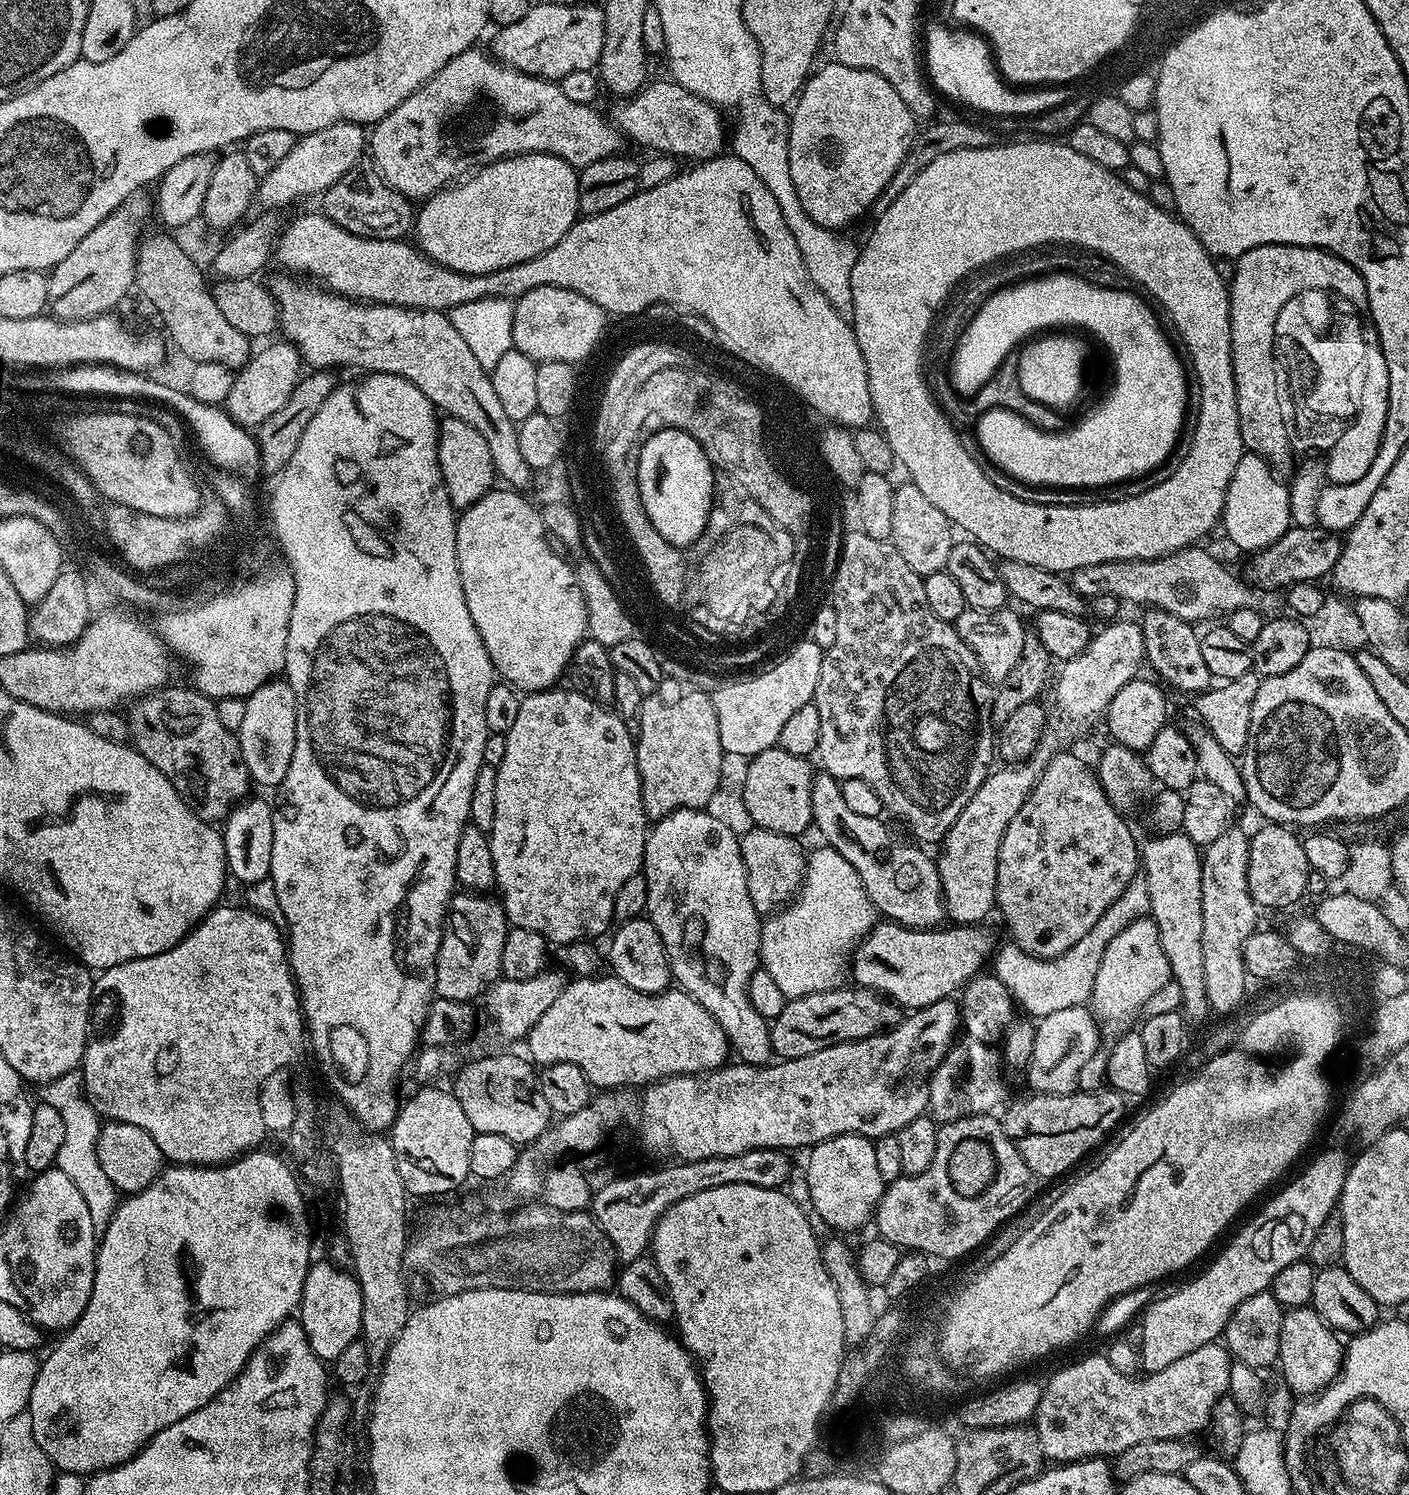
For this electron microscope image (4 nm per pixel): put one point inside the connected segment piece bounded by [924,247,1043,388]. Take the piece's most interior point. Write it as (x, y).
(975, 290)

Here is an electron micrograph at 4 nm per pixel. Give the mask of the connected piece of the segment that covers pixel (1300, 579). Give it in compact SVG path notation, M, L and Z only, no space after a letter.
M1319 526L1312 528L1289 527L1278 542L1266 546L1251 557L1252 565L1248 572L1251 583L1265 590L1284 590L1290 584L1306 584L1320 582L1331 573L1332 567L1338 562L1338 554L1342 543L1341 537L1335 532L1328 532Z

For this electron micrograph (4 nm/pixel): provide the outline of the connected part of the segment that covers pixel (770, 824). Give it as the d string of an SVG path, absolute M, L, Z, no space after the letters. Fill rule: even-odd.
M779 746L762 750L747 761L748 769L744 772L744 789L741 790L740 796L744 799L744 808L755 827L797 838L803 837L803 832L813 827L814 768L808 763L805 757L786 754L786 750Z

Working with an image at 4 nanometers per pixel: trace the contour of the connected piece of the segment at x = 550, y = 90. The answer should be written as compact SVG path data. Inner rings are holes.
M473 46L458 54L458 58L446 62L434 78L414 90L406 102L394 106L394 110L390 110L390 114L371 129L371 163L395 192L410 202L423 202L453 182L467 177L473 170L506 156L541 152L562 158L579 170L590 166L590 162L617 155L623 149L620 147L626 144L626 137L605 113L603 116L595 112L597 109L590 104L570 102L570 98L562 94L559 83L509 68L485 49L484 52L480 46Z

